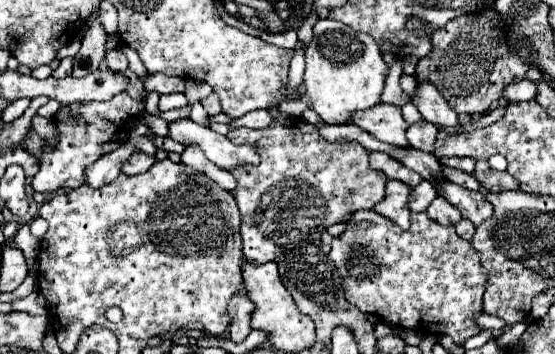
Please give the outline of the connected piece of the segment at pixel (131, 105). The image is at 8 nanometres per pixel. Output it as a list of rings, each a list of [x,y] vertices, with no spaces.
[[[126,92],[116,94],[108,102],[82,102],[78,112],[72,114],[70,106],[60,106],[55,115],[57,124],[56,142],[44,140],[40,172],[32,178],[32,188],[36,192],[54,192],[58,188],[78,188],[84,184],[84,170],[102,156],[102,144],[120,132],[130,120],[144,112],[146,102],[134,100]]]

